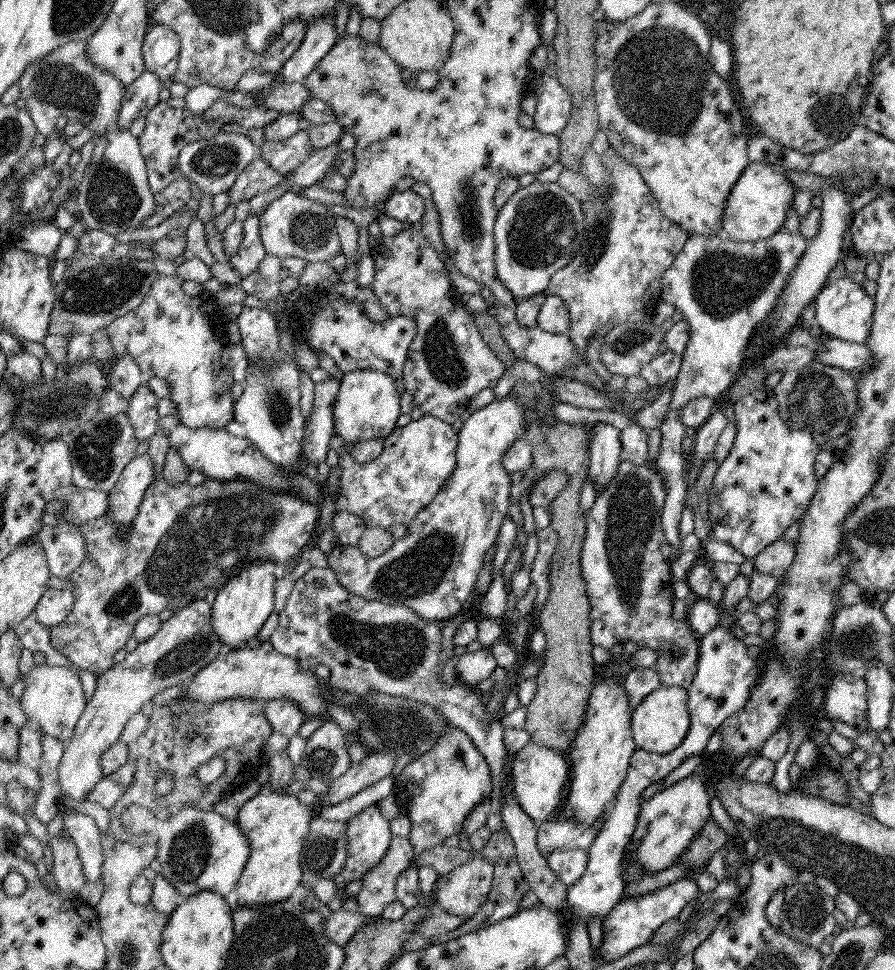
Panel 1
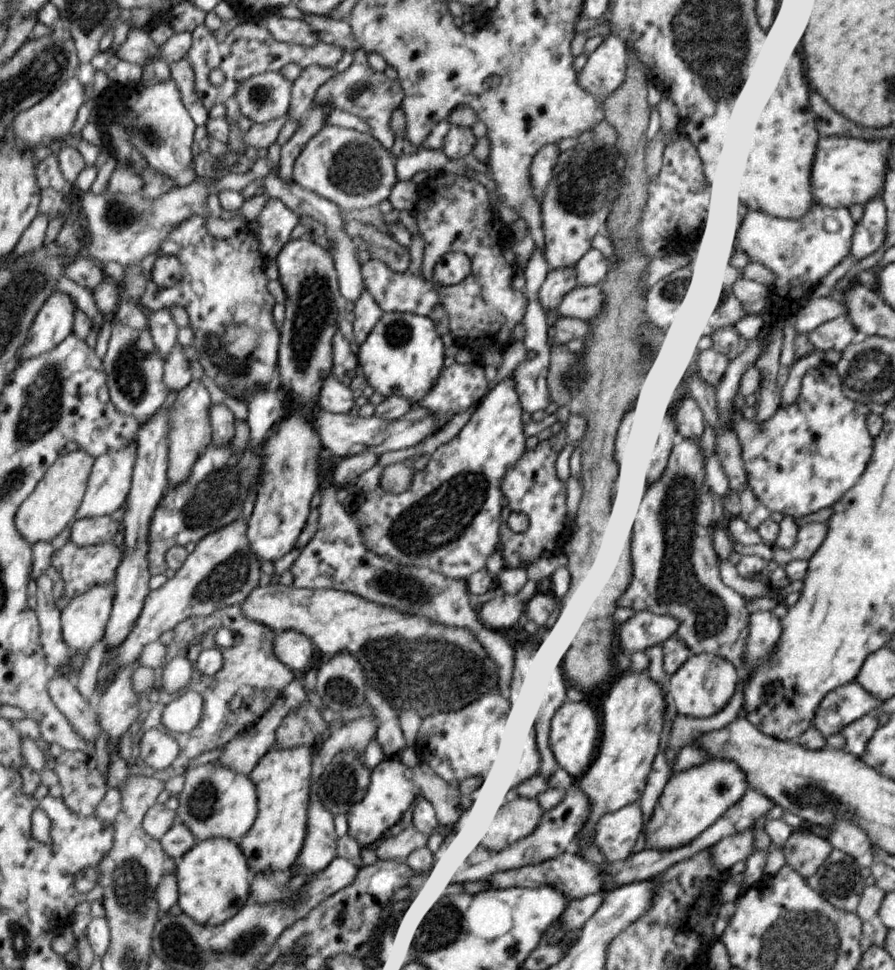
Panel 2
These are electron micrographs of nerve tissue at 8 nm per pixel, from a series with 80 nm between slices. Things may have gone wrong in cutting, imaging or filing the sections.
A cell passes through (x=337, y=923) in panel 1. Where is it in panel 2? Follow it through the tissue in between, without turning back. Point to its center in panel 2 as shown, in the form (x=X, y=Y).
(x=227, y=952)

